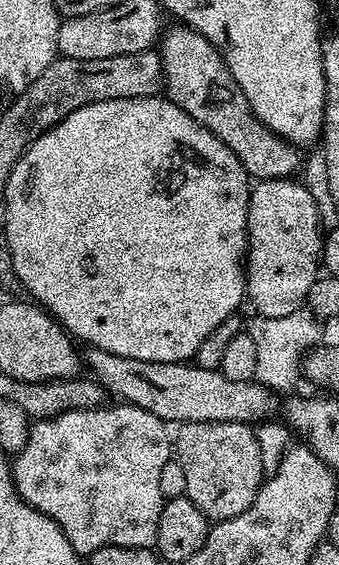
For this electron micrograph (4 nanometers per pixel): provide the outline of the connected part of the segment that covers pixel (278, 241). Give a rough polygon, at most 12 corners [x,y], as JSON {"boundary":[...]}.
{"boundary":[[303,182],[248,193],[246,299],[283,317],[321,271]]}

